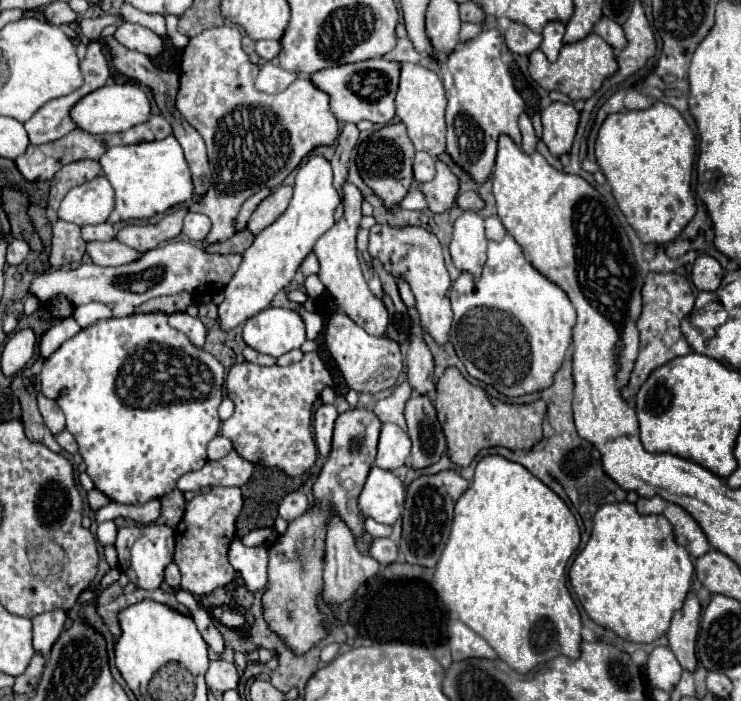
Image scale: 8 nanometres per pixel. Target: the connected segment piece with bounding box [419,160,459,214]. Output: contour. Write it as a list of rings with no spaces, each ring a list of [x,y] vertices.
[[[437,160],[437,176],[427,184],[419,184],[419,190],[427,196],[429,210],[433,214],[443,214],[445,210],[453,208],[457,192],[459,192],[459,178],[451,172],[451,168]]]

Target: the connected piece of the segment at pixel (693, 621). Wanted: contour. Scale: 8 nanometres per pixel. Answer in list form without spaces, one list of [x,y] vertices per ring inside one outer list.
[[[689,592],[683,608],[673,614],[671,626],[667,630],[669,648],[677,656],[679,664],[689,672],[693,672],[697,666],[695,640],[699,632],[699,616],[701,616],[701,604],[695,592]]]

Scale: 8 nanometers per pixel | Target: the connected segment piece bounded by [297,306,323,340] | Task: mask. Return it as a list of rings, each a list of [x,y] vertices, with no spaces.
[[[299,306],[297,312],[299,312],[299,316],[301,316],[303,322],[305,322],[307,338],[309,338],[309,340],[315,340],[315,338],[321,334],[321,330],[323,330],[323,320],[321,320],[321,316],[319,316],[319,314],[313,314],[313,312],[307,312],[303,306]]]

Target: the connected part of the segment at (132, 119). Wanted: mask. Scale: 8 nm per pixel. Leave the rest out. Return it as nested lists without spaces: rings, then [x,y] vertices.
[[[109,84],[83,96],[69,110],[69,116],[77,124],[77,128],[89,134],[111,134],[111,132],[123,132],[147,120],[147,116],[151,116],[151,104],[147,94],[135,84]]]

